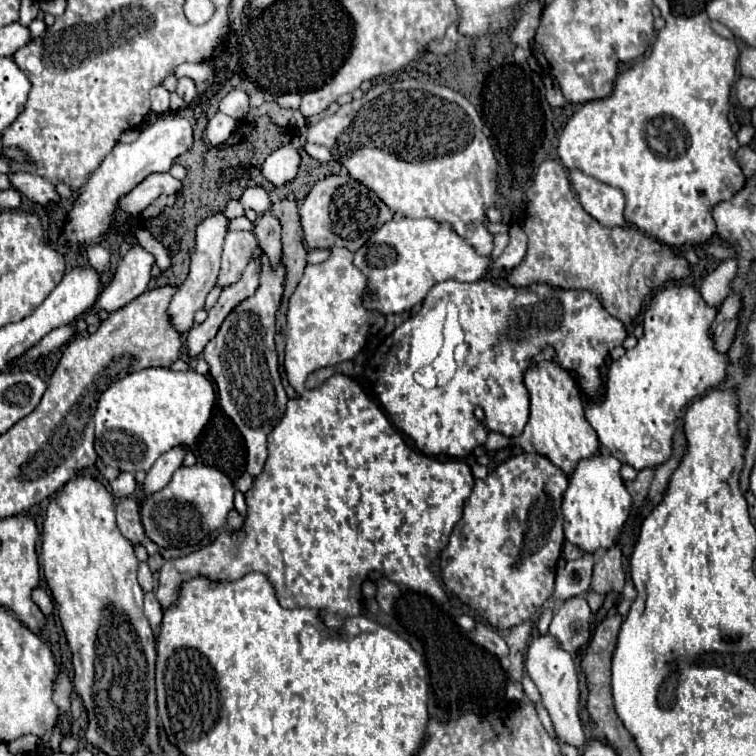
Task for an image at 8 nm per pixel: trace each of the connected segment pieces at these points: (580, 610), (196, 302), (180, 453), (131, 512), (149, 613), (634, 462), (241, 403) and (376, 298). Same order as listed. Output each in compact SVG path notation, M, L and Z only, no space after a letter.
M583 596L565 600L555 612L549 634L553 634L565 650L575 654L591 638L591 610Z
M223 212L219 214L213 214L209 218L205 218L197 230L195 230L195 252L191 254L191 270L189 270L189 276L187 280L179 286L177 294L173 296L171 300L171 306L169 306L169 316L171 316L171 322L173 326L177 326L177 330L181 330L181 334L185 334L191 324L193 324L193 314L197 310L203 308L205 304L205 296L209 294L209 290L215 286L217 282L217 274L219 274L219 264L221 264L221 250L223 250L223 242L225 242L225 236L227 236L227 218Z
M175 446L169 452L165 452L155 464L153 468L147 472L147 478L143 482L143 490L145 494L153 494L153 490L161 490L169 484L173 472L183 464L183 458L187 454L185 446Z
M123 498L117 506L117 526L121 534L131 542L131 544L145 544L145 532L139 516L139 504L131 498Z
M147 592L147 594L145 594L145 616L147 616L147 620L149 620L149 624L151 624L153 632L155 632L155 638L157 638L157 630L159 630L159 626L161 626L163 612L161 612L161 606L159 606L159 602L155 600L155 594L153 594L153 592Z
M667 284L655 292L643 312L643 338L637 340L637 346L627 350L619 360L613 360L607 376L603 394L595 400L589 398L585 416L595 428L599 442L611 452L617 454L617 460L633 466L635 470L653 468L663 464L673 454L673 436L677 430L679 414L693 402L697 396L703 396L711 388L719 388L727 378L729 356L715 350L711 338L711 322L715 320L719 308L705 304L697 284Z
M267 256L261 258L261 282L257 292L241 302L221 324L217 336L205 346L203 358L209 364L209 374L217 384L219 406L235 422L247 442L247 472L257 478L267 460L267 434L281 422L287 406L287 394L279 376L275 352L275 312L283 294L285 268L269 266Z
M401 218L383 224L353 256L353 264L367 278L367 292L361 302L367 310L379 314L401 314L421 304L427 292L443 282L477 282L485 276L487 266L501 256L509 244L509 234L495 234L495 248L491 258L481 258L473 246L469 246L461 236L453 234L451 226L433 222L429 218Z

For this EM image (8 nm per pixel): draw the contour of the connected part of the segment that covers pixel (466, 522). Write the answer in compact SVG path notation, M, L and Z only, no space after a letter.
M543 454L513 456L497 466L487 478L475 480L475 488L463 506L463 518L455 524L447 548L441 550L439 566L447 592L481 614L499 632L531 620L553 594L555 566L565 544L561 518L561 490L565 490L565 476L567 474Z

